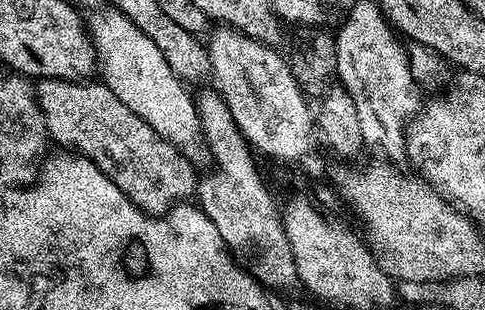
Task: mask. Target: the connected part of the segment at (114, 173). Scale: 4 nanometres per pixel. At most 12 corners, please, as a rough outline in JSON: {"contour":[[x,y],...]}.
{"contour":[[42,78],[49,139],[157,216],[198,170],[103,81]]}

